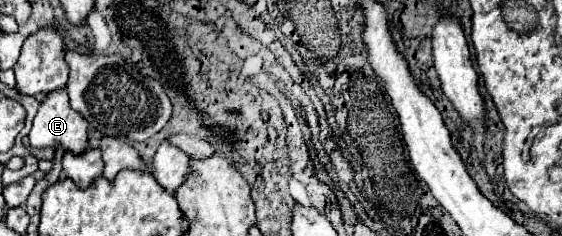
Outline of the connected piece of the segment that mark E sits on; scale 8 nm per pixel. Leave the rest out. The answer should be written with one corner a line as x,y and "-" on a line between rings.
56,89
40,103
28,137
30,145
36,149
64,147
72,153
82,153
88,145
86,129
88,123
70,107
66,89

